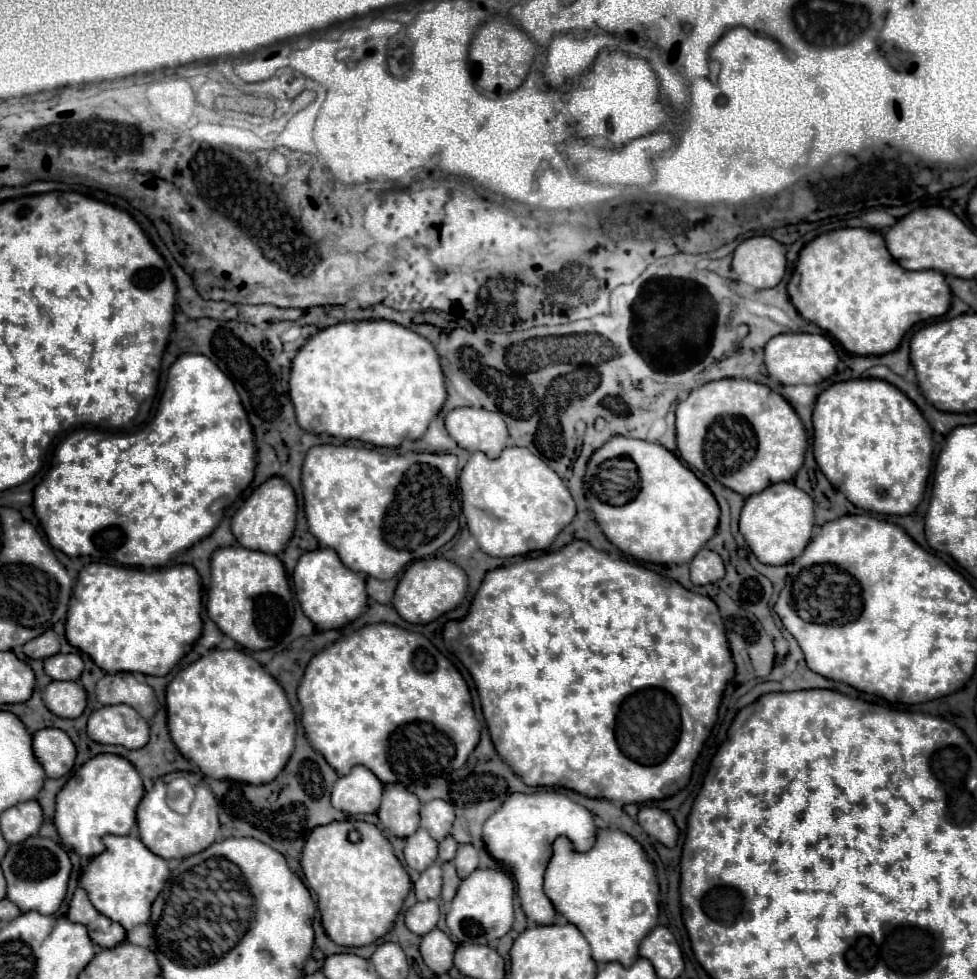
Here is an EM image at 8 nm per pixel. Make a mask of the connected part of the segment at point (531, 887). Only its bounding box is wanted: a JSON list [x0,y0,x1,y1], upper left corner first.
[484,792,596,924]

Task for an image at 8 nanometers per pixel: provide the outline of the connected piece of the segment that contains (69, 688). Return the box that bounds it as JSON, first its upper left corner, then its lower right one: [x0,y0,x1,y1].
[42,682,86,718]

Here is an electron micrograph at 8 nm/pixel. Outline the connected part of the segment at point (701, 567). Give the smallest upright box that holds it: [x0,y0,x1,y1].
[690,548,724,586]

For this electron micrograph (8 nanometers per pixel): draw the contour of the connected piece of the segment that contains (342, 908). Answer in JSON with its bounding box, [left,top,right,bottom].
[302,820,410,946]

